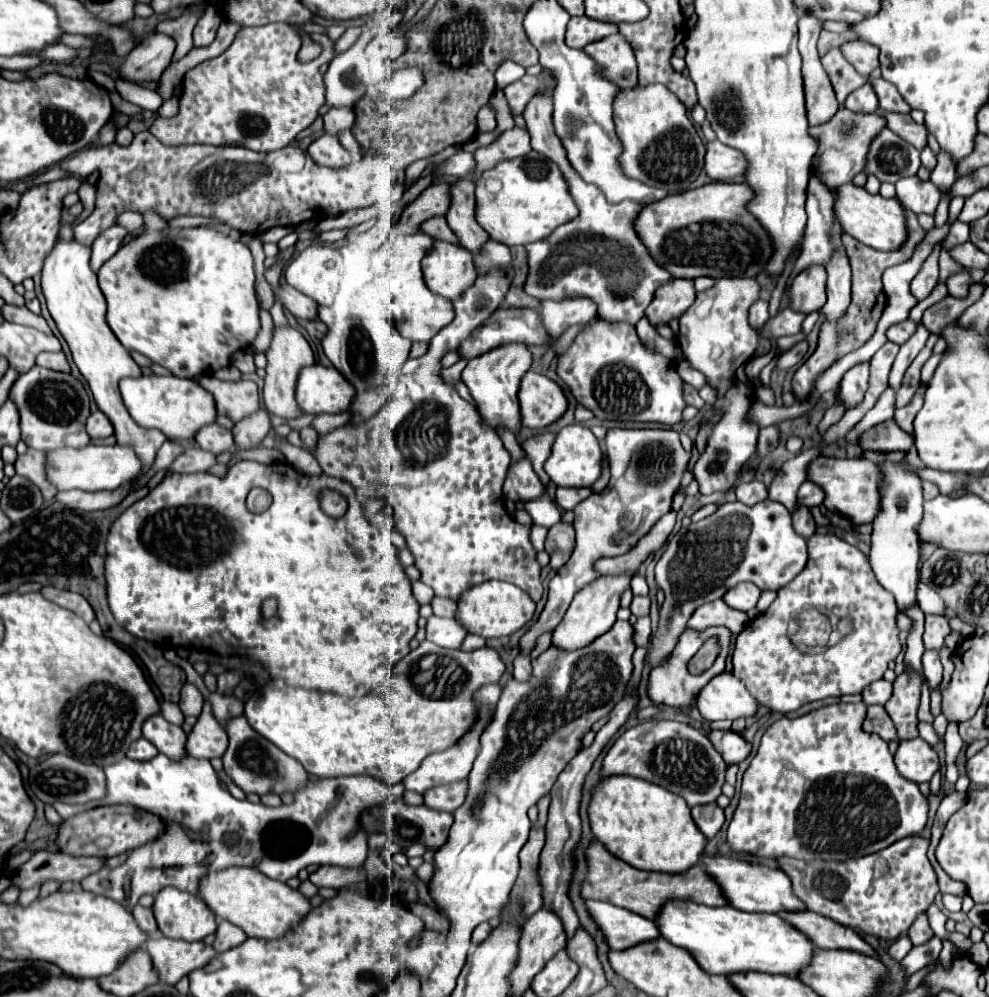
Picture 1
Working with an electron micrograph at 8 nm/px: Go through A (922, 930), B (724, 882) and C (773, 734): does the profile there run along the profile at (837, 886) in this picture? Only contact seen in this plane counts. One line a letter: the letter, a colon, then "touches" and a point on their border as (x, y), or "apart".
A: touches (913, 921)
B: touches (791, 887)
C: touches (848, 858)

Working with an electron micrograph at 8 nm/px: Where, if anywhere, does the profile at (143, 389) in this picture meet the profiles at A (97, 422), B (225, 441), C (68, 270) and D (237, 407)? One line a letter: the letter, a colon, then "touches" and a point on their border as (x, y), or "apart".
A: apart
B: touches (201, 429)
C: touches (130, 414)
D: touches (211, 394)

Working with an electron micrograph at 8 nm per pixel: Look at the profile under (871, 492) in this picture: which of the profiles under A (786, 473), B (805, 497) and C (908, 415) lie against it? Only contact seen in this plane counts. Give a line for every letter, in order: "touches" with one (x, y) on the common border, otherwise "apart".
A: touches (807, 465)
B: touches (817, 486)
C: apart

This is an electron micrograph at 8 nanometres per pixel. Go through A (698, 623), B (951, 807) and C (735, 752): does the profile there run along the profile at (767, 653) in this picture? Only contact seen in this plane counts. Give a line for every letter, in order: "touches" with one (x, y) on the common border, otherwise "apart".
A: touches (743, 627)
B: apart
C: apart

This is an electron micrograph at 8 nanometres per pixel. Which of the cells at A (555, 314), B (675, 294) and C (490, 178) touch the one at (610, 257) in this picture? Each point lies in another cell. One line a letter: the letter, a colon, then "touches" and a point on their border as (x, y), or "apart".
A: touches (574, 297)
B: touches (654, 292)
C: touches (569, 192)

